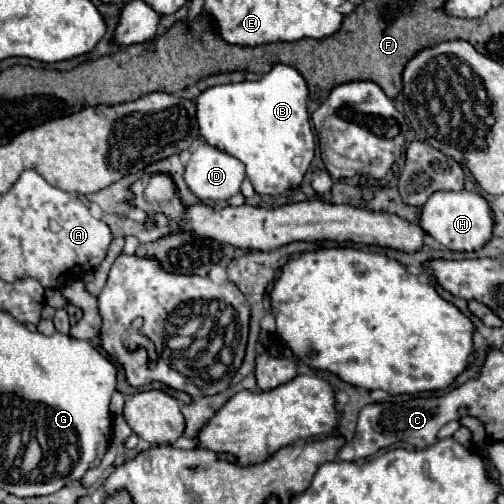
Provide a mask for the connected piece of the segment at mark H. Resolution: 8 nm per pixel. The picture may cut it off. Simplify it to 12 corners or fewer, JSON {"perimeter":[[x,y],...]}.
{"perimeter":[[470,190],[434,192],[420,226],[454,252],[480,250],[490,204]]}

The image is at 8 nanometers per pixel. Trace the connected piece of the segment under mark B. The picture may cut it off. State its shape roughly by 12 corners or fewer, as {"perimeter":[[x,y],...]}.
{"perimeter":[[288,64],[204,90],[200,136],[258,194],[300,186],[316,138]]}

